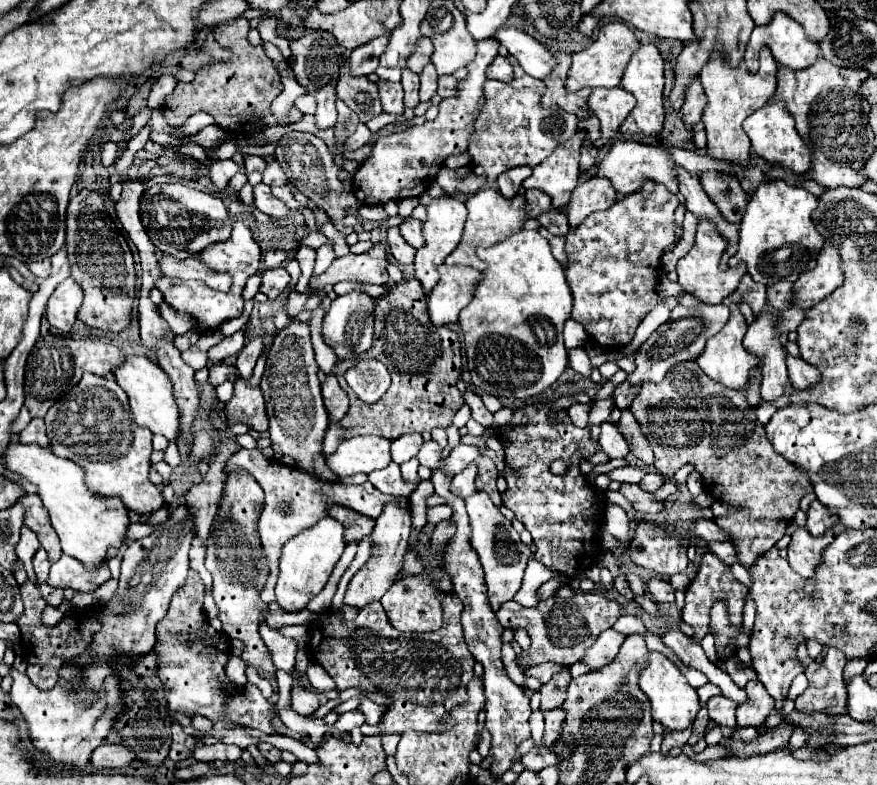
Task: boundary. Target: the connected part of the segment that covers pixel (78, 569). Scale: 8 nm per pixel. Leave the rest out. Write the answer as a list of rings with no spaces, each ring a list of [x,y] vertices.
[[[63,555],[57,563],[51,565],[47,583],[51,587],[59,587],[59,589],[69,587],[77,593],[91,593],[107,579],[111,579],[109,567],[101,567],[101,571],[85,571],[85,567],[81,567],[81,563],[77,563],[77,559]]]

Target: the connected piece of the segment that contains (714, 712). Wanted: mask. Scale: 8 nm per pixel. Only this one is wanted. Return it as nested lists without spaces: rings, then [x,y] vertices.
[[[711,697],[707,701],[707,711],[709,711],[709,719],[715,721],[717,725],[737,727],[737,721],[735,721],[735,701],[731,701],[727,697]]]

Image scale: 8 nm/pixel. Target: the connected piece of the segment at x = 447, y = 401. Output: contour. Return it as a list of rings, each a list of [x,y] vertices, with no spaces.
[[[417,279],[411,281],[403,281],[399,285],[393,285],[389,289],[389,295],[377,299],[377,307],[375,307],[375,335],[373,335],[373,345],[369,351],[365,351],[367,357],[363,359],[377,359],[381,363],[385,363],[389,367],[391,373],[391,387],[389,391],[373,405],[367,405],[363,401],[357,399],[357,395],[349,389],[349,385],[343,379],[343,369],[347,367],[339,367],[341,363],[335,365],[335,377],[339,379],[341,387],[347,391],[347,395],[351,397],[351,409],[349,413],[339,421],[343,433],[343,439],[349,437],[357,437],[357,435],[379,435],[379,437],[387,437],[389,441],[407,435],[407,433],[423,433],[423,431],[431,431],[435,427],[449,427],[453,421],[453,415],[461,409],[463,405],[463,397],[457,389],[457,379],[461,373],[461,349],[459,349],[459,337],[455,331],[451,329],[437,329],[429,315],[427,315],[427,299],[421,291],[421,285],[417,283]]]

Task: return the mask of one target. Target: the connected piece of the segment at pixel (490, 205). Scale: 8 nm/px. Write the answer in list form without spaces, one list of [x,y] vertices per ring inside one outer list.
[[[481,189],[479,193],[471,195],[467,199],[469,217],[467,217],[467,223],[465,223],[465,229],[463,229],[463,239],[457,245],[457,249],[445,259],[445,265],[469,265],[469,267],[483,271],[487,265],[477,257],[477,253],[475,253],[477,247],[491,247],[495,243],[505,241],[513,233],[521,231],[525,219],[529,217],[525,205],[527,205],[527,201],[525,201],[523,195],[515,195],[513,199],[505,199],[495,189]]]

